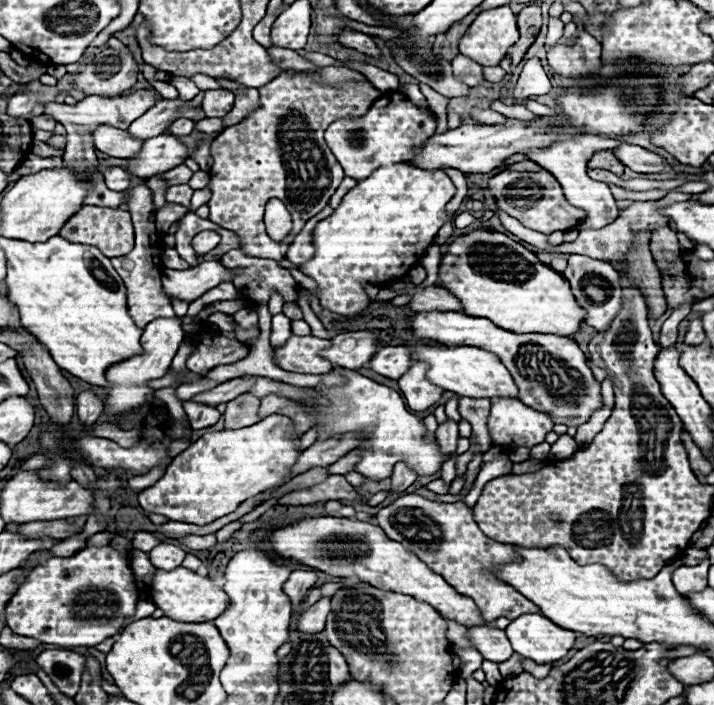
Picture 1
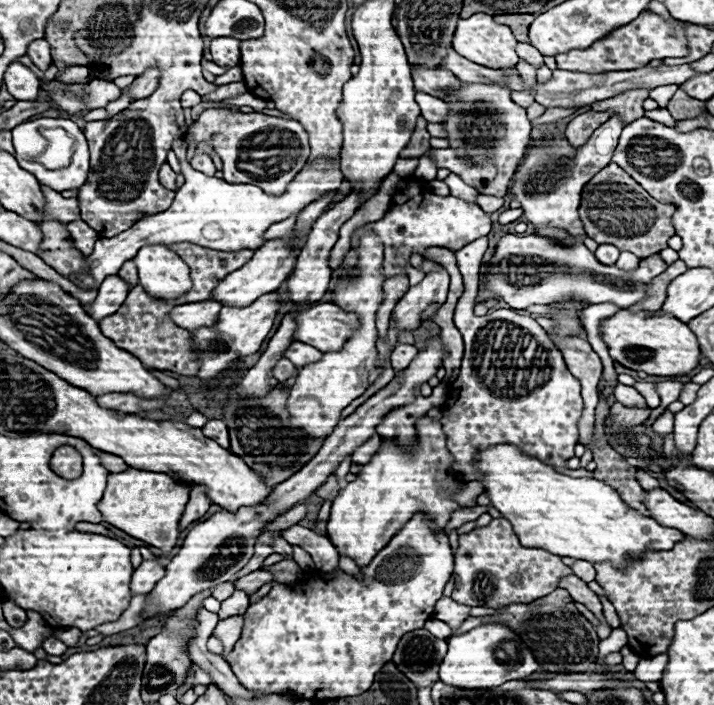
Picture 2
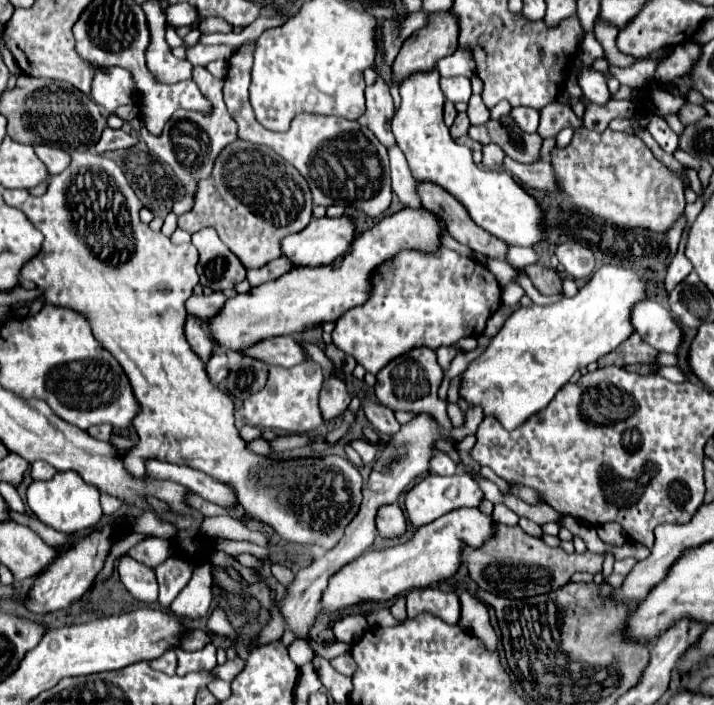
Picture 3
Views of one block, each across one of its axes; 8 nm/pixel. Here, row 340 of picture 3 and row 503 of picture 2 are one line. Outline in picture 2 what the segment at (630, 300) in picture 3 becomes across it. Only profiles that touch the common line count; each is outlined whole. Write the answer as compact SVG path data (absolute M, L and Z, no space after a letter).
M496 444L480 450L474 458L474 468L482 474L478 482L482 482L490 506L510 520L522 546L542 546L552 554L592 564L610 560L612 566L622 568L632 554L636 556L644 550L672 550L672 546L684 538L680 530L666 528L628 508L604 482L560 474L554 466L522 454L516 446Z

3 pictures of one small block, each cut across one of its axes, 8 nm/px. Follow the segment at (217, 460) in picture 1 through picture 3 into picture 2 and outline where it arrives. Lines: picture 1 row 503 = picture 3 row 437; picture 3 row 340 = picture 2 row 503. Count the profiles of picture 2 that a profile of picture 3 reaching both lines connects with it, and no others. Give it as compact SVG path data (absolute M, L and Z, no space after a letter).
M130 468L120 474L108 476L108 486L104 498L98 502L98 510L112 526L124 530L126 534L148 542L164 552L170 552L178 540L178 518L182 518L182 510L186 508L190 494L190 486L176 482L172 476L162 472L146 472Z

